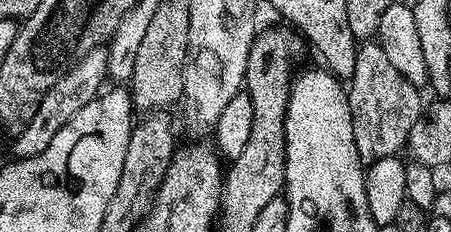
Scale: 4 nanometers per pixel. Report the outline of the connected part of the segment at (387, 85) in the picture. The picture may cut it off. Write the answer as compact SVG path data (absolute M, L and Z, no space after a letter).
M360 43L357 66L353 66L347 97L349 110L353 114L353 138L364 165L404 151L413 122L417 122L417 118L425 112L425 103L419 92L420 89L409 82L409 78L405 78L389 63L389 57L385 55L385 50L381 50L379 43Z

